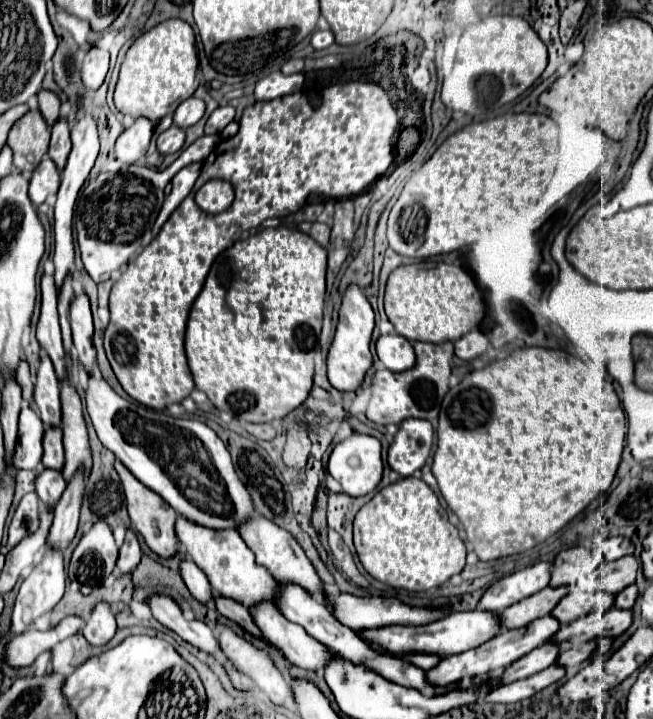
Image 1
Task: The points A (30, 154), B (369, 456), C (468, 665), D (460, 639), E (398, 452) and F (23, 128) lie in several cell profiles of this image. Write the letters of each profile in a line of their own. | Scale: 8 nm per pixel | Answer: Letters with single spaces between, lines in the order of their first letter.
A F
B
C
D
E

